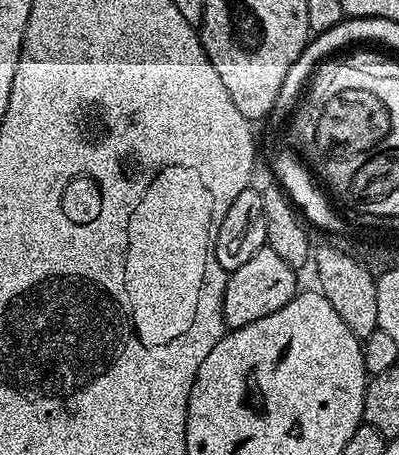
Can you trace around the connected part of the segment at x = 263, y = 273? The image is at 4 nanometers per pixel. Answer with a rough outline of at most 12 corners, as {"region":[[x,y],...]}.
{"region":[[264,247],[230,270],[223,323],[240,329],[294,299],[297,270]]}

